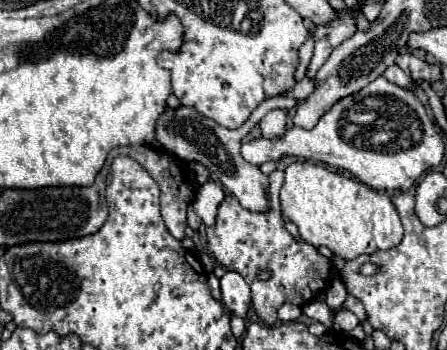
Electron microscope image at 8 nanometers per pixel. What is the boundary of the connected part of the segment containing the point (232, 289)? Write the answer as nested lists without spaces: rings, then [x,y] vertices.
[[[228,271],[220,279],[220,287],[222,287],[222,303],[226,305],[226,309],[236,317],[246,319],[252,303],[250,303],[250,287],[242,279],[242,275]]]

